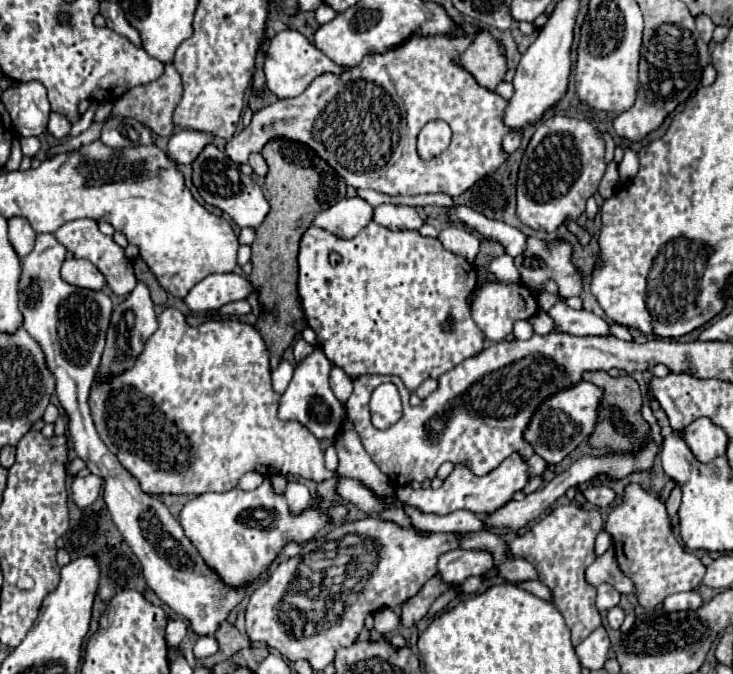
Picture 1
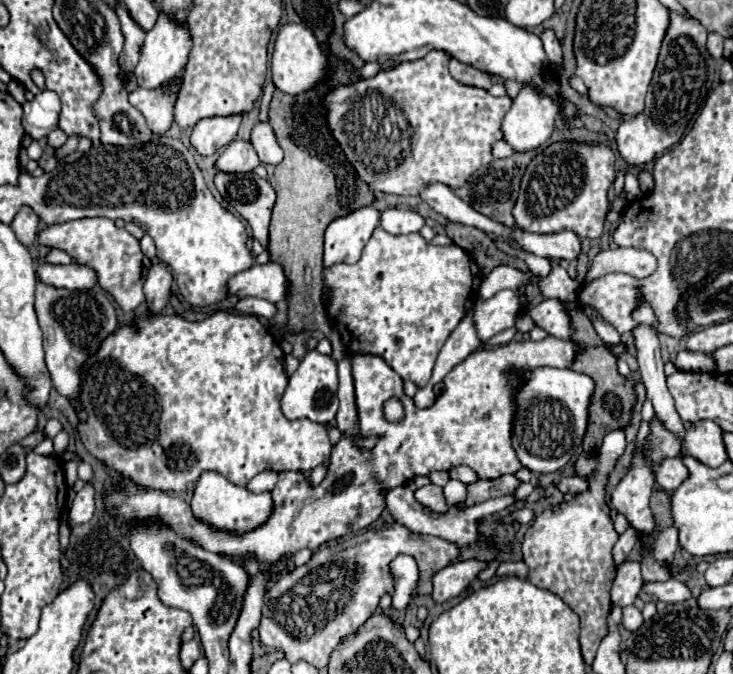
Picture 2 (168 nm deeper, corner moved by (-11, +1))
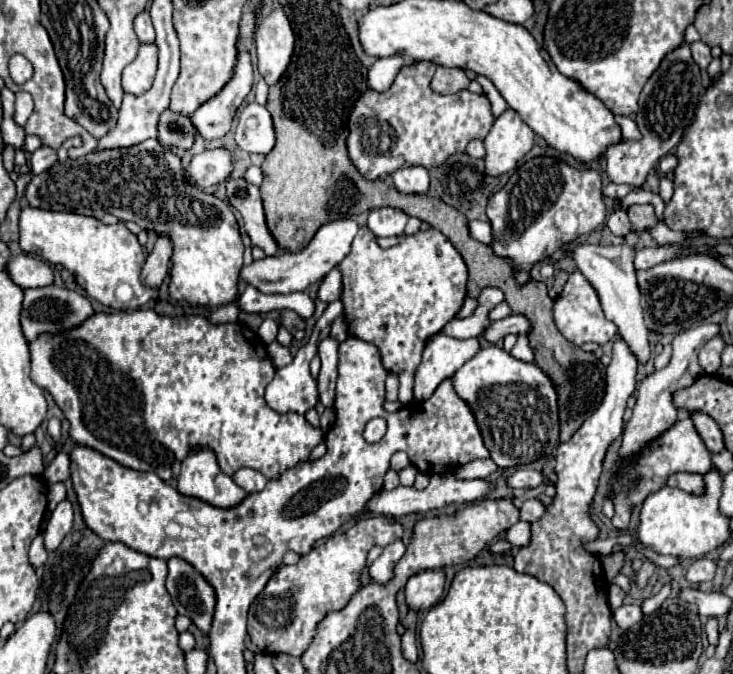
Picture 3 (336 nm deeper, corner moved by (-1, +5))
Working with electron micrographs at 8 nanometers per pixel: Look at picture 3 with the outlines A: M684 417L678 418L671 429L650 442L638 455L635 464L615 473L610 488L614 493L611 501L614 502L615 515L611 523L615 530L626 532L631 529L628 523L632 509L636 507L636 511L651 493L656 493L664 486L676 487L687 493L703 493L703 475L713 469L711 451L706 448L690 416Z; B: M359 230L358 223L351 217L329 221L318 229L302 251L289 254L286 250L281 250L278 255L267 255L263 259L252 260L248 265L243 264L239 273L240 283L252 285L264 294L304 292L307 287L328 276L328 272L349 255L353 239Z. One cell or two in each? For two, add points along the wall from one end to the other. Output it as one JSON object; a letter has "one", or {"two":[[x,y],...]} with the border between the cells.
{"A":{"two":[[702,475],[698,472],[674,472],[667,477],[667,485]]},"B":"one"}

